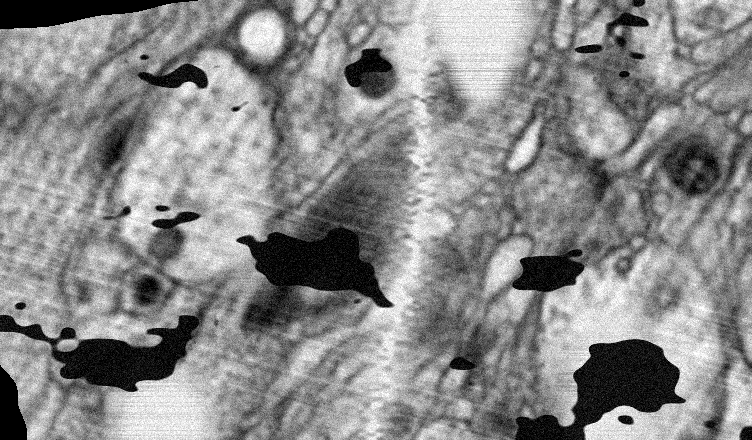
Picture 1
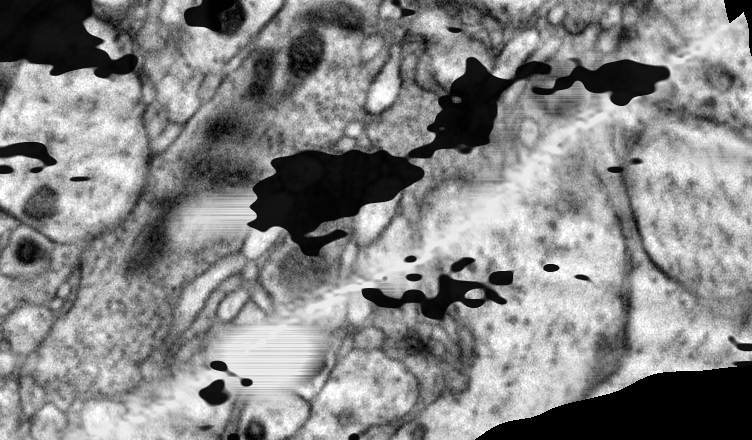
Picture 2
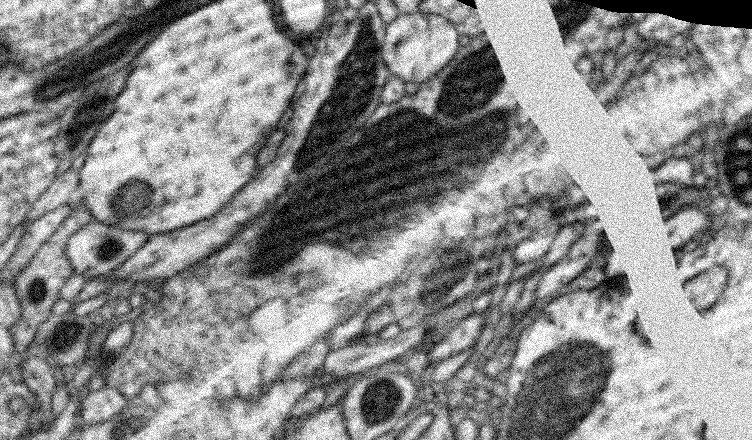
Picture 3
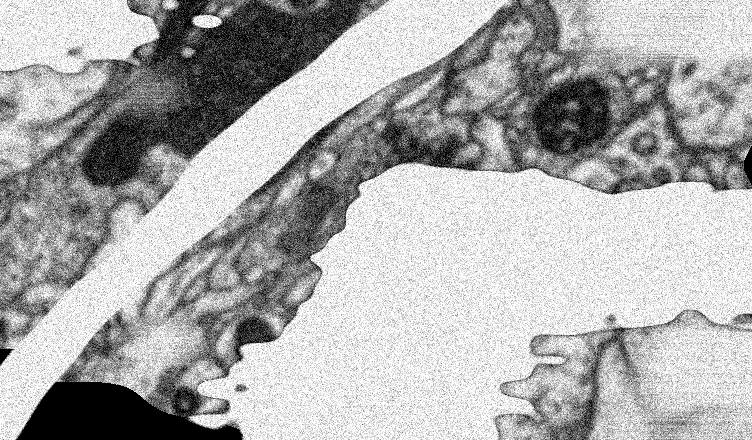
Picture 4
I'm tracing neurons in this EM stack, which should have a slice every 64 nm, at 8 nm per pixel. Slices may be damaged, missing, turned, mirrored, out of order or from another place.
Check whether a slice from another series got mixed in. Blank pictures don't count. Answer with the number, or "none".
none

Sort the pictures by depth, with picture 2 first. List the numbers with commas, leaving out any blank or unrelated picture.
2, 1, 4, 3

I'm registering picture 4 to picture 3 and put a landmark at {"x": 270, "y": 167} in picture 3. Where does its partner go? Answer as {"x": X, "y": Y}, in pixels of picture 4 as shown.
{"x": 122, "y": 70}

